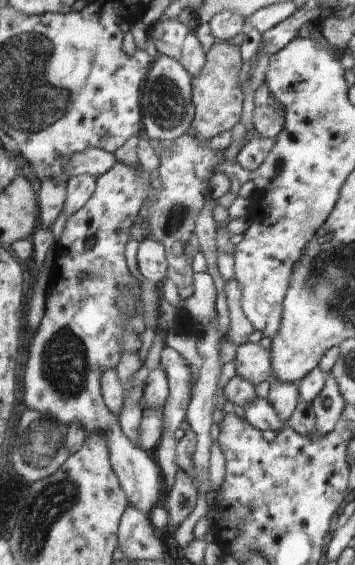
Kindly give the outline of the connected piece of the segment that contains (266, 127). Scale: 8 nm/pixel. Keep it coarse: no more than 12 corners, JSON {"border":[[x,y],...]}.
{"border":[[265,84],[254,93],[251,127],[274,139],[284,130],[284,108]]}

